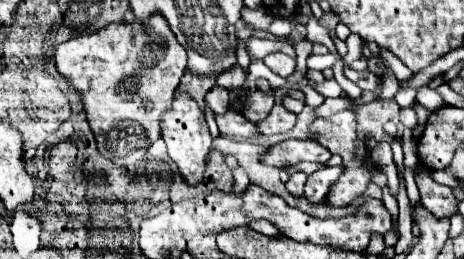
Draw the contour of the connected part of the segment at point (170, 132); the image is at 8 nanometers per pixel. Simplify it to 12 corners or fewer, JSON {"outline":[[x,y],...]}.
{"outline":[[177,91],[161,115],[167,153],[191,185],[211,139],[203,109]]}

